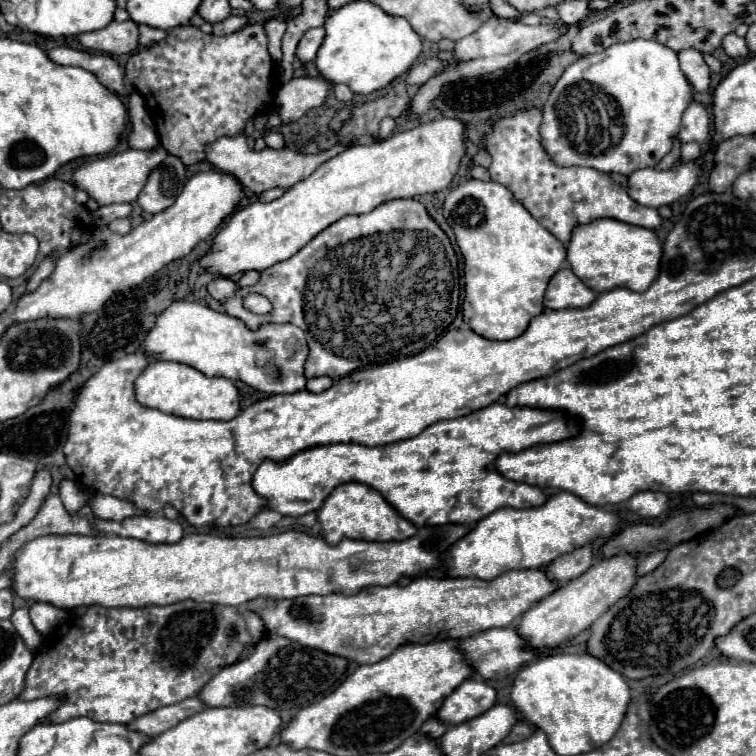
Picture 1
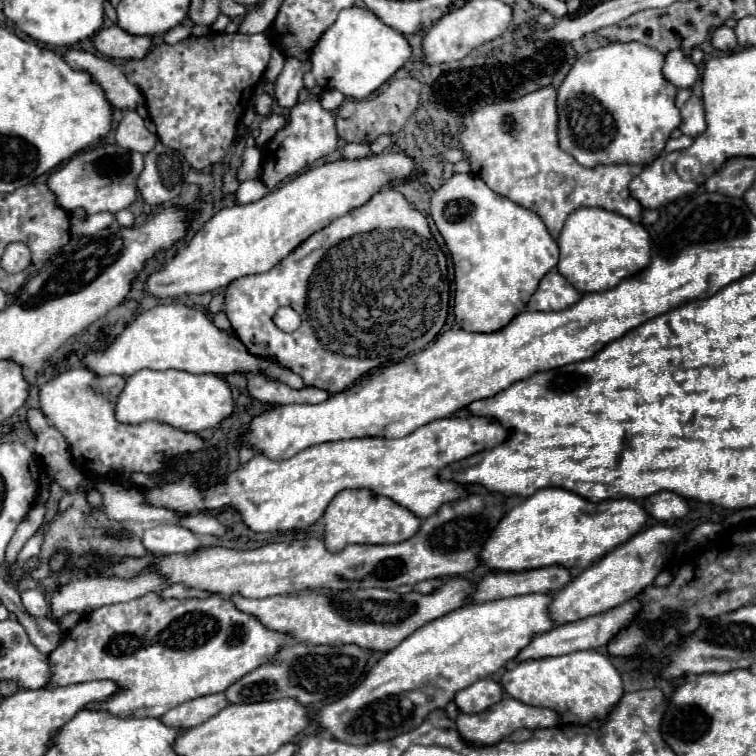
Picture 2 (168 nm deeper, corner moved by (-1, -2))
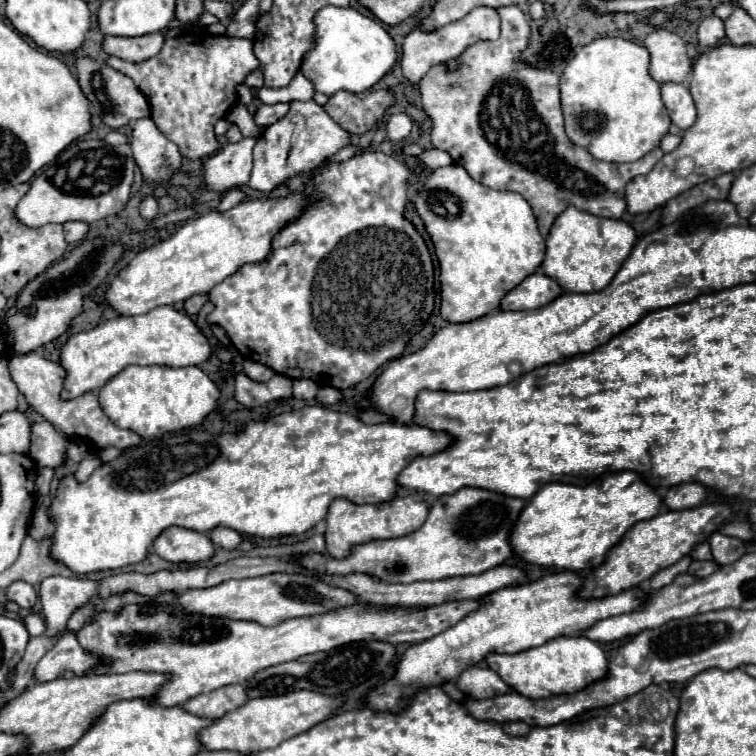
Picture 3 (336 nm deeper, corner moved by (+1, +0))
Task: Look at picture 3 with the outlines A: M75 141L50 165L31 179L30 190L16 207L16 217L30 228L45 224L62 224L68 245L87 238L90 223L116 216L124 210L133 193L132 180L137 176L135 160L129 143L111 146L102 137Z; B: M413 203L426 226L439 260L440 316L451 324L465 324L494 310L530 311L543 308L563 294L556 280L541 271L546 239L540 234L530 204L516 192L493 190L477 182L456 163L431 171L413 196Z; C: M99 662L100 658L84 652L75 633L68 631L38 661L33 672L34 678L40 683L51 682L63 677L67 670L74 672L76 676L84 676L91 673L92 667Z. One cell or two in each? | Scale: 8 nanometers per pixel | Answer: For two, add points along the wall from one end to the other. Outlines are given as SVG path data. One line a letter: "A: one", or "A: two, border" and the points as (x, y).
A: two, border (89, 223), (78, 219), (71, 219), (62, 224)
B: two, border (539, 270), (530, 273), (514, 287), (501, 300), (500, 308)
C: one

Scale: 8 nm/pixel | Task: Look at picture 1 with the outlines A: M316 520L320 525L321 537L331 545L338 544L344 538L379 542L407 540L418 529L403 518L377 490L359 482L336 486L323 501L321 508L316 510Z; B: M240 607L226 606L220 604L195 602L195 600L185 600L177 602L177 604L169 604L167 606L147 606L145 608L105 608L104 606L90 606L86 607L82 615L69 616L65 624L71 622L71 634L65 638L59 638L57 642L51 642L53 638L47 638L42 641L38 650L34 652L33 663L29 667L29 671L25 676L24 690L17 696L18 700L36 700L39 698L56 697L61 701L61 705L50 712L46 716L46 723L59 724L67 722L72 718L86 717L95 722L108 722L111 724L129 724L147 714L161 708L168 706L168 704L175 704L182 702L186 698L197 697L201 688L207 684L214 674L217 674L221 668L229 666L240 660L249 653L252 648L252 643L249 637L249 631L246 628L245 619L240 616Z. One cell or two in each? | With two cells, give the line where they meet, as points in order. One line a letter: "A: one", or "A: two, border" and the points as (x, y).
A: one
B: one

